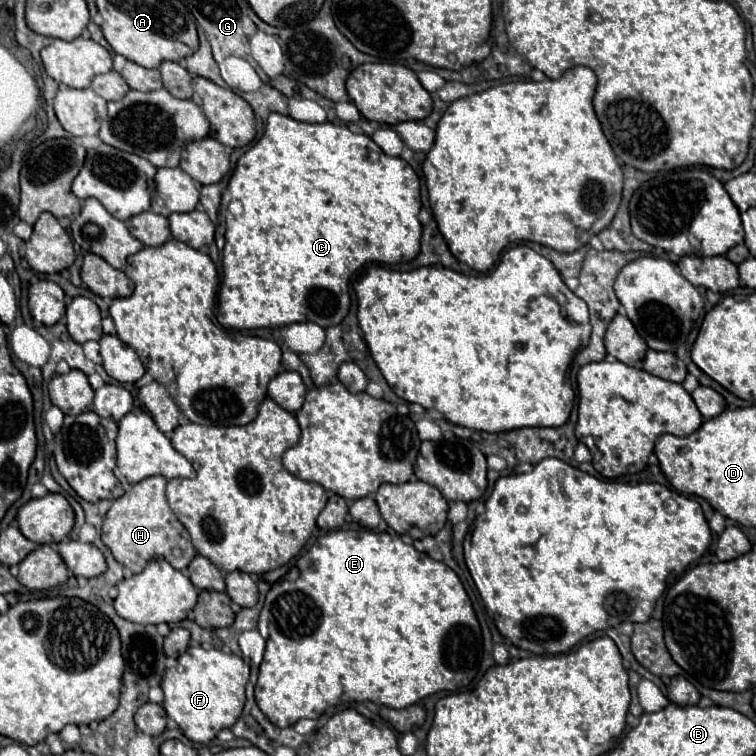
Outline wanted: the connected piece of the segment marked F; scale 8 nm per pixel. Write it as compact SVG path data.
M190 647L162 677L162 689L166 695L162 707L190 741L208 743L220 729L228 729L238 721L245 704L249 677L250 667L240 657L222 653L220 649L206 651L202 647Z

